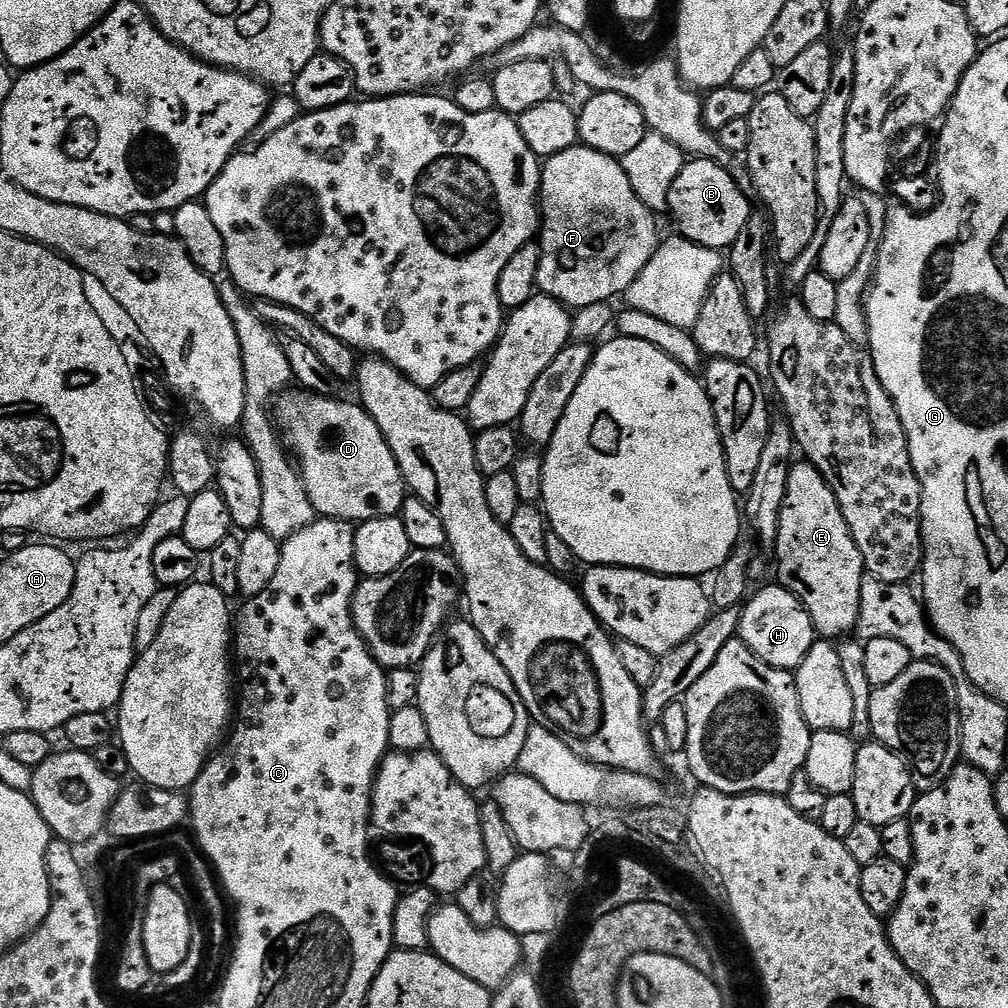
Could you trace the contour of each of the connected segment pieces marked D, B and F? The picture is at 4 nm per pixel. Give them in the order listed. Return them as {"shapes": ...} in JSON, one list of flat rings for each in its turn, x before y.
{"shapes":[[[305,390,292,391,285,391,279,397,278,428,291,455,298,461,298,471,304,478,308,497,317,513,324,518,349,522,376,520,380,516,399,517,404,511,406,481,388,440,370,413,356,402,347,404,341,398,321,396]],[[692,158,685,163,678,178,674,178,668,199,668,212,676,219,680,227,679,235,683,239,692,240,704,248,728,250,754,214,754,208,748,204,751,204,749,197,742,194,734,178,721,164,715,160]],[[577,146,567,148,564,152,559,152,547,157,543,161,540,174,540,194,538,197,538,207,542,213,542,227,538,233,538,243,540,246,540,265,538,266,538,278,536,279,537,289,543,295,549,296,552,300,558,300,561,304,572,310,579,310,586,306,594,306,603,300,615,301,615,296,623,297,628,291,628,287,640,277,644,267,652,260,657,248,662,243,662,235,656,229,657,217,643,202,638,198,634,186,630,186,630,178,624,172,623,163,619,159,602,154,593,148]]]}

